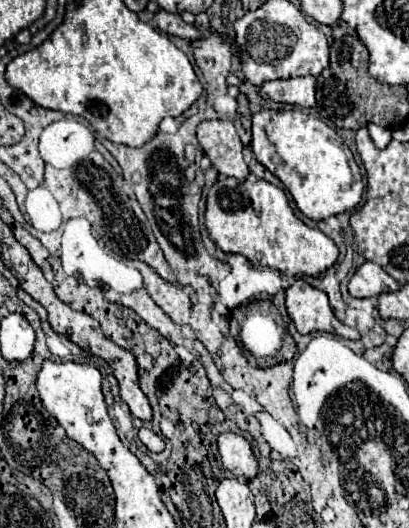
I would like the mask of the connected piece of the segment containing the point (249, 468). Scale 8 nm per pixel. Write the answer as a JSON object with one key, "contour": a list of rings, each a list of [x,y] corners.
{"contour":[[[221,432],[217,438],[217,446],[225,470],[239,470],[249,480],[259,476],[259,462],[247,438],[235,432]]]}

